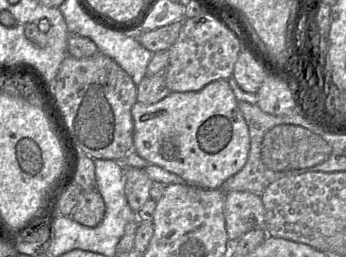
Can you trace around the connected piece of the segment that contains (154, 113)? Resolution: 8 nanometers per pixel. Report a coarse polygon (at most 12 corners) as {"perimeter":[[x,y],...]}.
{"perimeter":[[228,80],[131,108],[133,151],[191,186],[246,164]]}

